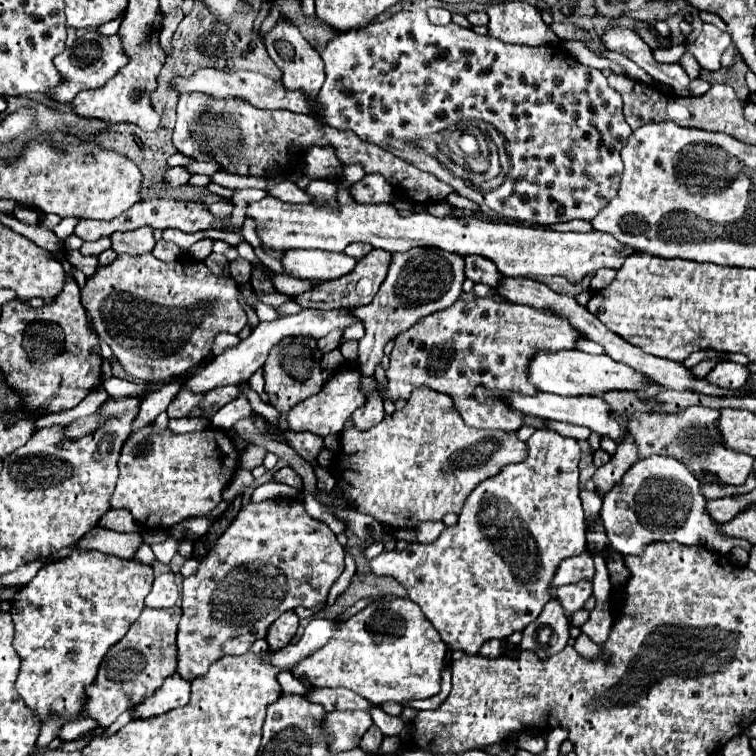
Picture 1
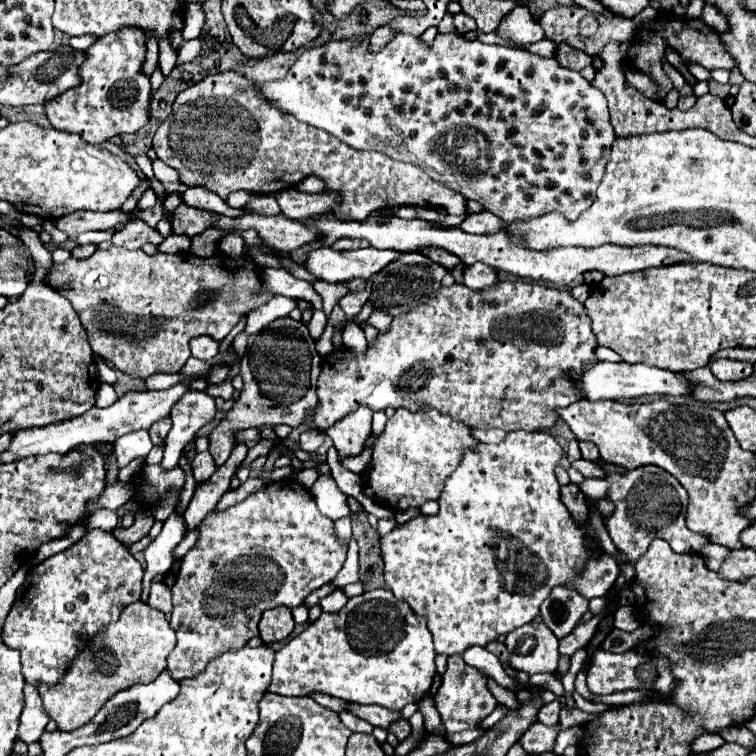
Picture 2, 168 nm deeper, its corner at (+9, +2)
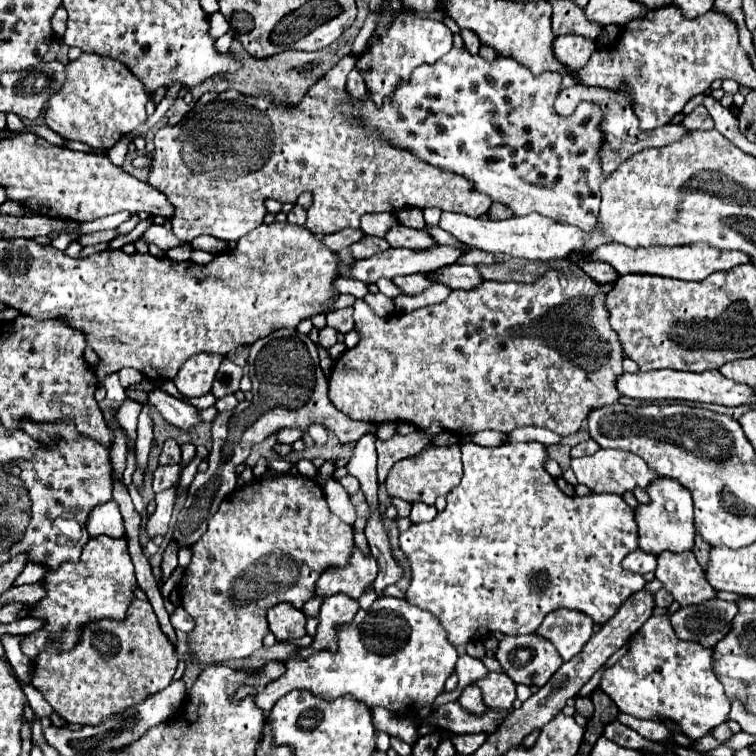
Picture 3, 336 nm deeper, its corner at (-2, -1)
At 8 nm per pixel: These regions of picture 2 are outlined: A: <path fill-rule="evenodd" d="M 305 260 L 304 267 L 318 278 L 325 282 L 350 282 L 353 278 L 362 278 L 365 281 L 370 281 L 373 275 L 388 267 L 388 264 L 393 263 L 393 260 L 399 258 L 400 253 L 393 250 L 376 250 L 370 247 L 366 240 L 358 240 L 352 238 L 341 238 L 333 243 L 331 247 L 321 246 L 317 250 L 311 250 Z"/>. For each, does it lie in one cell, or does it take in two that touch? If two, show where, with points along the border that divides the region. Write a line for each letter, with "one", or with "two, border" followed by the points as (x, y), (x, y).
A: two, border (330, 247), (338, 250), (369, 247)

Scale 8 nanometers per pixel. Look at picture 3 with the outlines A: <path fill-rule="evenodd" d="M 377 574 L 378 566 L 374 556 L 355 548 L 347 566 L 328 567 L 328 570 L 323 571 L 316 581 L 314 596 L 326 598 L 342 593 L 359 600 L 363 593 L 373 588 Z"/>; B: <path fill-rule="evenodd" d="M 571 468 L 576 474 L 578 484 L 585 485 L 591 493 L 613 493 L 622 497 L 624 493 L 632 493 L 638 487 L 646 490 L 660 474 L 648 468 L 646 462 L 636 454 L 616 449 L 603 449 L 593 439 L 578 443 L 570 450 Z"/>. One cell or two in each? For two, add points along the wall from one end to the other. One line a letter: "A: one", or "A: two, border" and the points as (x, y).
A: one
B: two, border (601, 448), (591, 454), (571, 458)

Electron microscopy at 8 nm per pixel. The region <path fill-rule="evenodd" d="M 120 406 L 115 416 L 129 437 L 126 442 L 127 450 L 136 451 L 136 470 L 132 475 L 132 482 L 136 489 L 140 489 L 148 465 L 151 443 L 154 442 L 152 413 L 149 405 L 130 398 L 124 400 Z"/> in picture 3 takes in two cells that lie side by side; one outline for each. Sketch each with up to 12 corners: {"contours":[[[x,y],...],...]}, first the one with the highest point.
{"contours":[[[127,398],[116,412],[116,420],[128,435],[127,450],[138,438],[139,402]],[[142,405],[135,441],[136,470],[140,489],[148,465],[154,423],[149,405]]]}

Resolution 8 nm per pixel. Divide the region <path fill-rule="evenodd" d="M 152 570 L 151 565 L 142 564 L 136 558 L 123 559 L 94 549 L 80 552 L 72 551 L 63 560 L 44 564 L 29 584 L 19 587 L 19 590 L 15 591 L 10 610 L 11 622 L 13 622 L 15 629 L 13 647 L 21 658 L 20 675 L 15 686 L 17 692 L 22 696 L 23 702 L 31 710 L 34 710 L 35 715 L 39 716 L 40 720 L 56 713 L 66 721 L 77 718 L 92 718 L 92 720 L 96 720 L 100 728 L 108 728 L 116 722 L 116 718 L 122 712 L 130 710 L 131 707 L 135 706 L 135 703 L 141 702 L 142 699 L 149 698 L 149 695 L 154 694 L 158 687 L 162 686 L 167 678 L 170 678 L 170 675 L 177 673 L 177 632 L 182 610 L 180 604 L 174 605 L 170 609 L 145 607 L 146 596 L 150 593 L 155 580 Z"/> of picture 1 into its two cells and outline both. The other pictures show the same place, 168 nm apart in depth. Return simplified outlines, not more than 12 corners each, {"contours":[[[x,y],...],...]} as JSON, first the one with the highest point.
{"contours":[[[94,549],[15,591],[15,686],[79,717],[151,565]],[[180,604],[144,607],[85,686],[108,728],[177,673]]]}

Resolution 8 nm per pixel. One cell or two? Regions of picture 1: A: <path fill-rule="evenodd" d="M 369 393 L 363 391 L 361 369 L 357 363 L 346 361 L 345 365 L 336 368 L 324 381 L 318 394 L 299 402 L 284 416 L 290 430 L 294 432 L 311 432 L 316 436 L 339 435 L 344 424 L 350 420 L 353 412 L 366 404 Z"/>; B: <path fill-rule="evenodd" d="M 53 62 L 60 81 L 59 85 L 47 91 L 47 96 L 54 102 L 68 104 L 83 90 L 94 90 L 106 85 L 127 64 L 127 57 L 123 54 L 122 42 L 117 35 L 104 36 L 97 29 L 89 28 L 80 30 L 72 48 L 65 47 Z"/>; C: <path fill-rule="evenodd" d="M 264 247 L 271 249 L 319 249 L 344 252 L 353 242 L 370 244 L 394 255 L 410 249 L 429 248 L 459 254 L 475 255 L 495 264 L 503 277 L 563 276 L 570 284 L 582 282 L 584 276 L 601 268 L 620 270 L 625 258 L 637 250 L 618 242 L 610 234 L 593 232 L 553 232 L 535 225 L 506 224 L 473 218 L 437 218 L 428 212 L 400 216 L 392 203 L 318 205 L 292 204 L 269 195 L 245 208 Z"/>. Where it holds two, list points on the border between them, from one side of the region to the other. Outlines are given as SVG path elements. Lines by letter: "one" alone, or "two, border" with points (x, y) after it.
A: one
B: one
C: one

